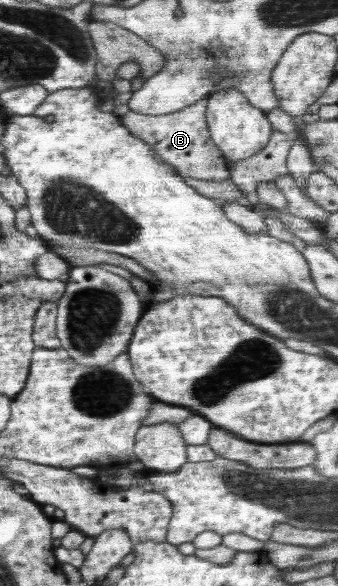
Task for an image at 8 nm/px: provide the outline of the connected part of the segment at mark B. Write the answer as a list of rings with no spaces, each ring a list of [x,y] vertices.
[[[207,98],[198,99],[191,107],[167,115],[145,115],[128,111],[120,121],[134,137],[146,141],[156,149],[158,156],[173,166],[180,177],[192,177],[201,181],[223,181],[229,178],[225,157],[210,137],[207,118]]]

